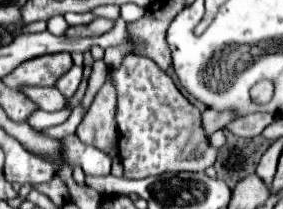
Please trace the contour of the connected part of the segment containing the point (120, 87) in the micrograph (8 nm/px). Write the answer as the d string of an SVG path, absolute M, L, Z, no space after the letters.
M127 56L121 66L109 68L107 78L115 84L117 90L117 110L115 122L119 134L119 158L125 166L125 178L147 178L165 172L205 172L217 160L217 148L209 144L207 132L203 132L201 110L193 106L175 86L173 78L159 70L159 66L149 58Z

